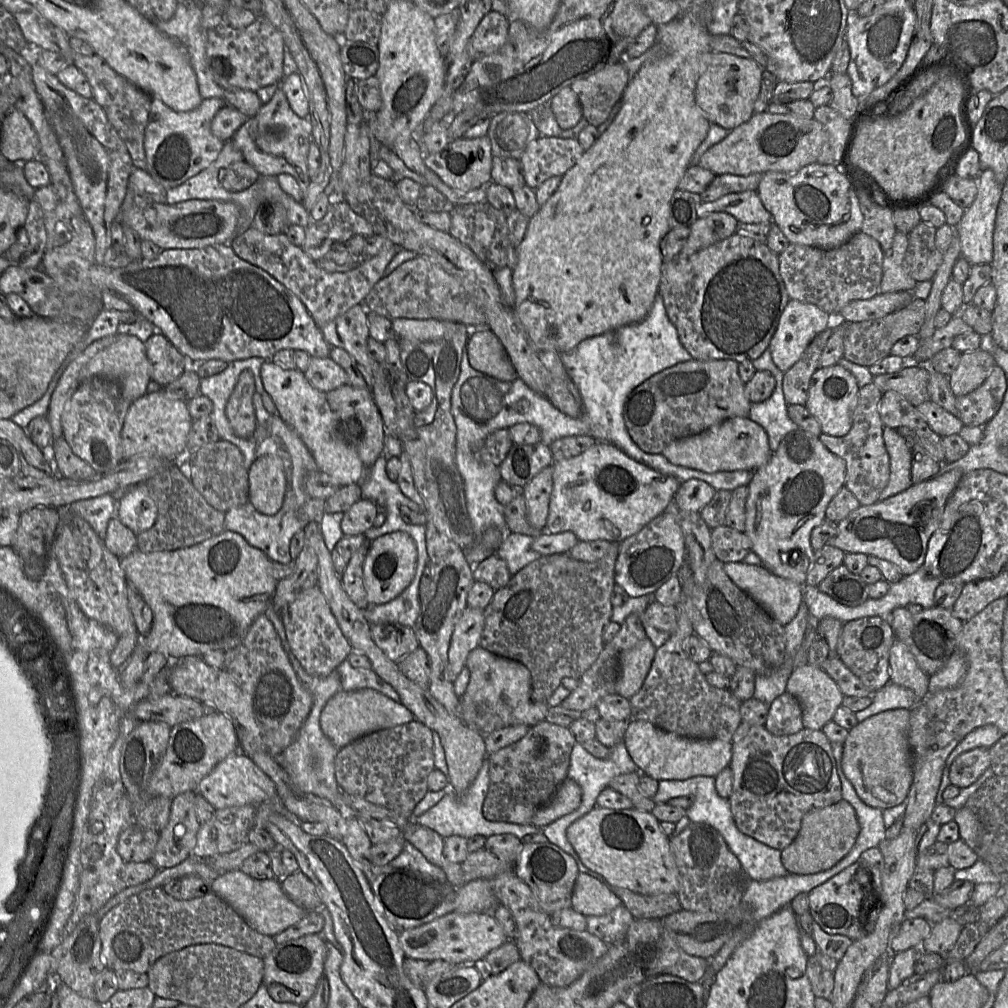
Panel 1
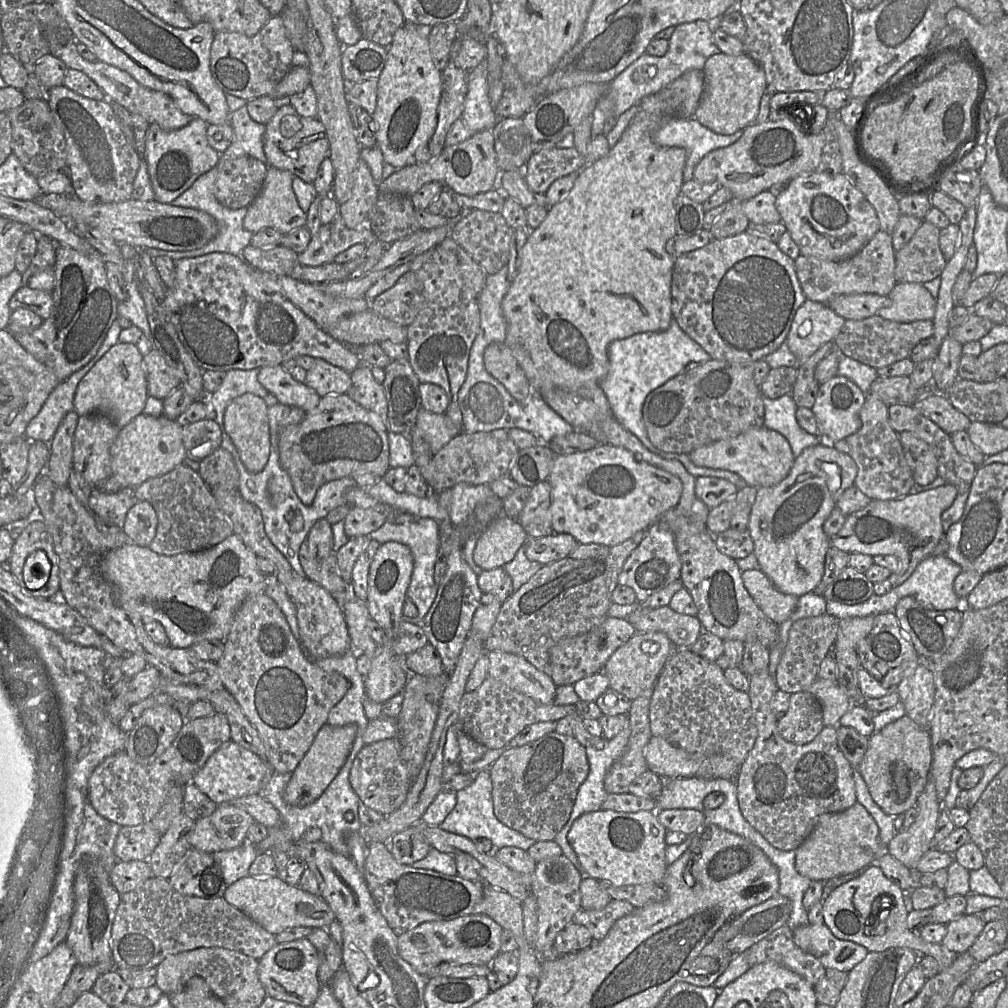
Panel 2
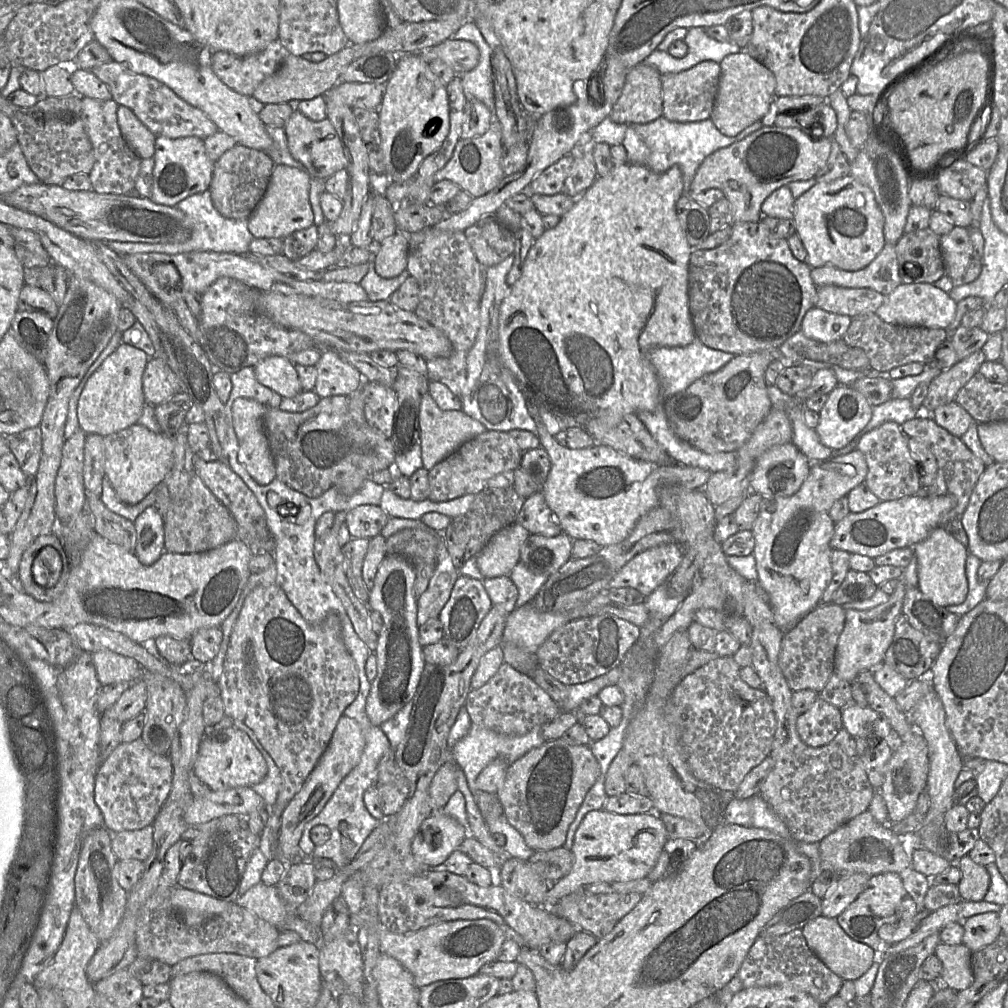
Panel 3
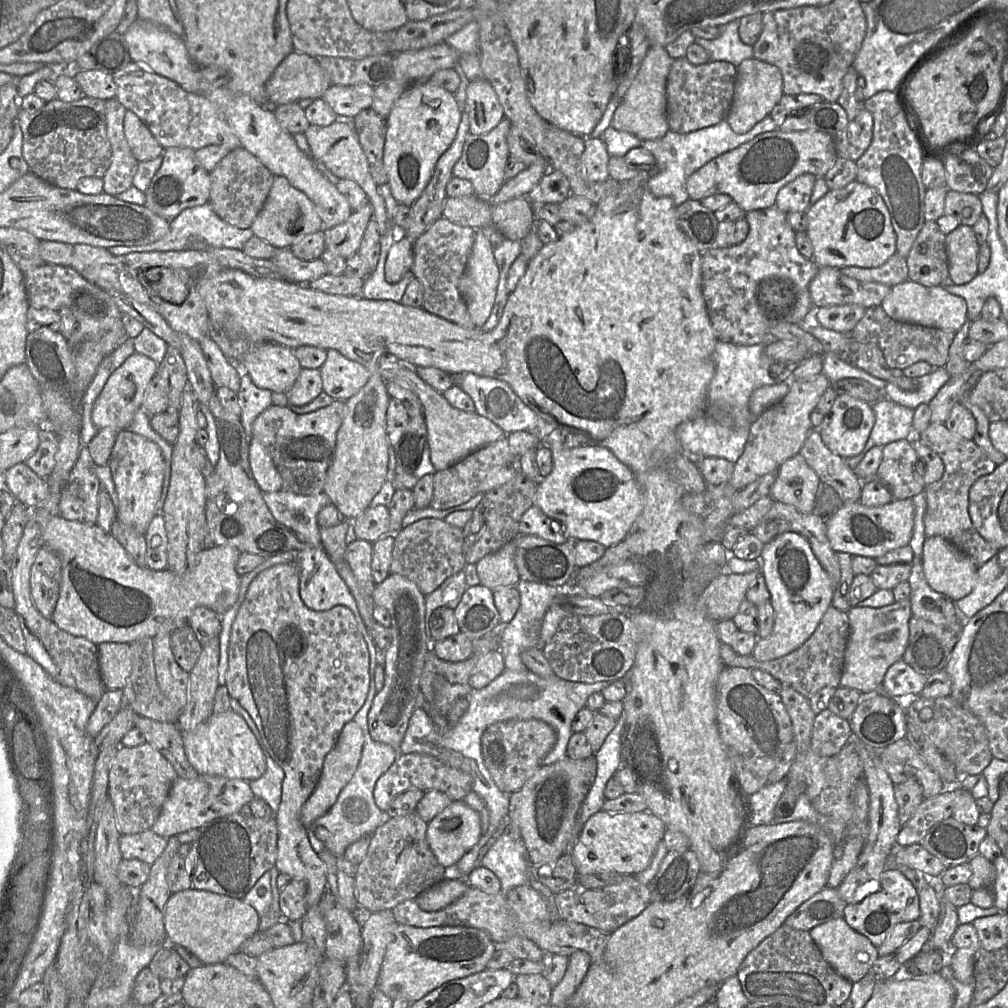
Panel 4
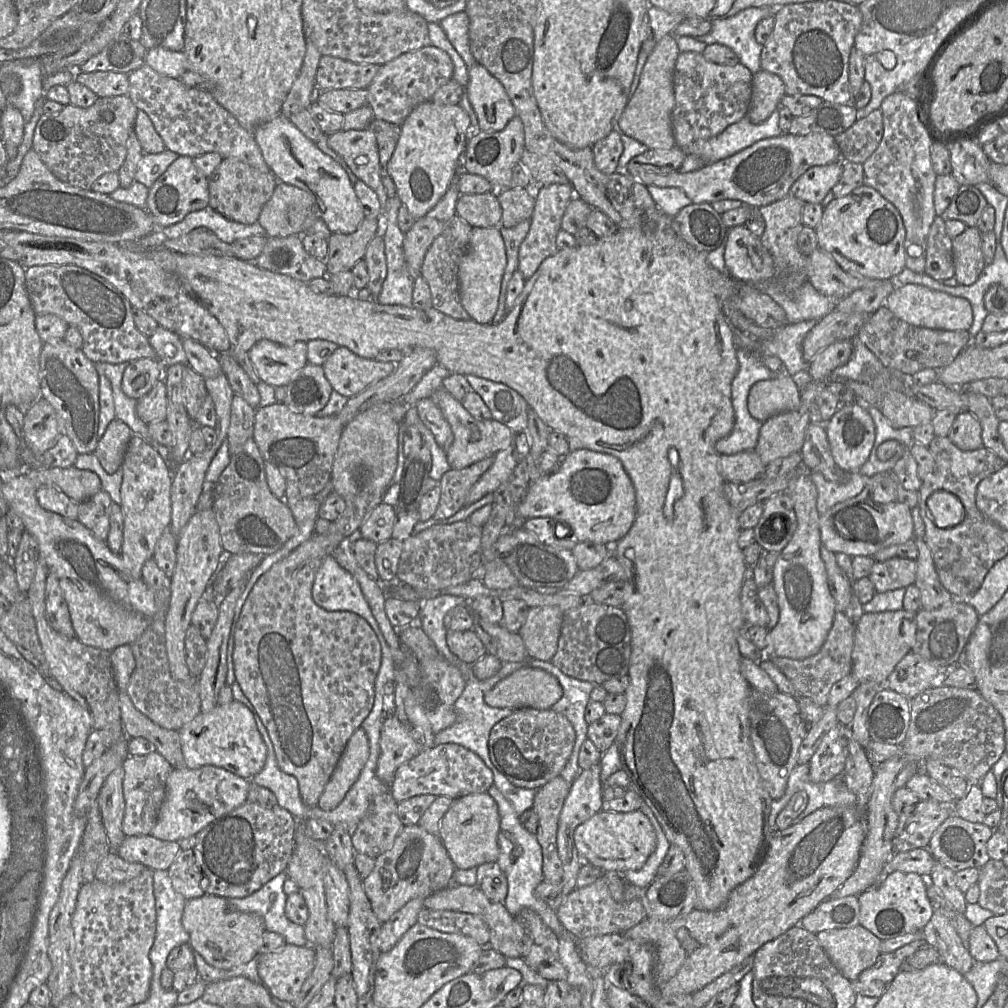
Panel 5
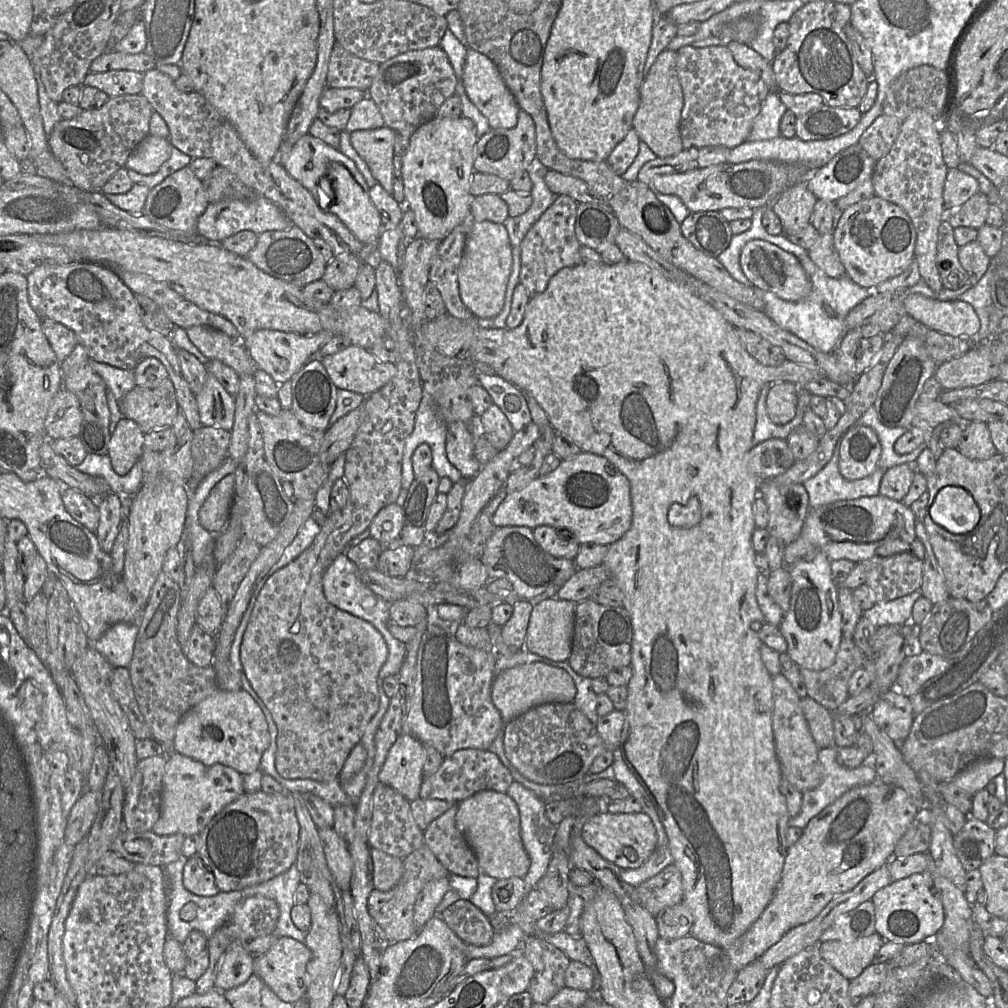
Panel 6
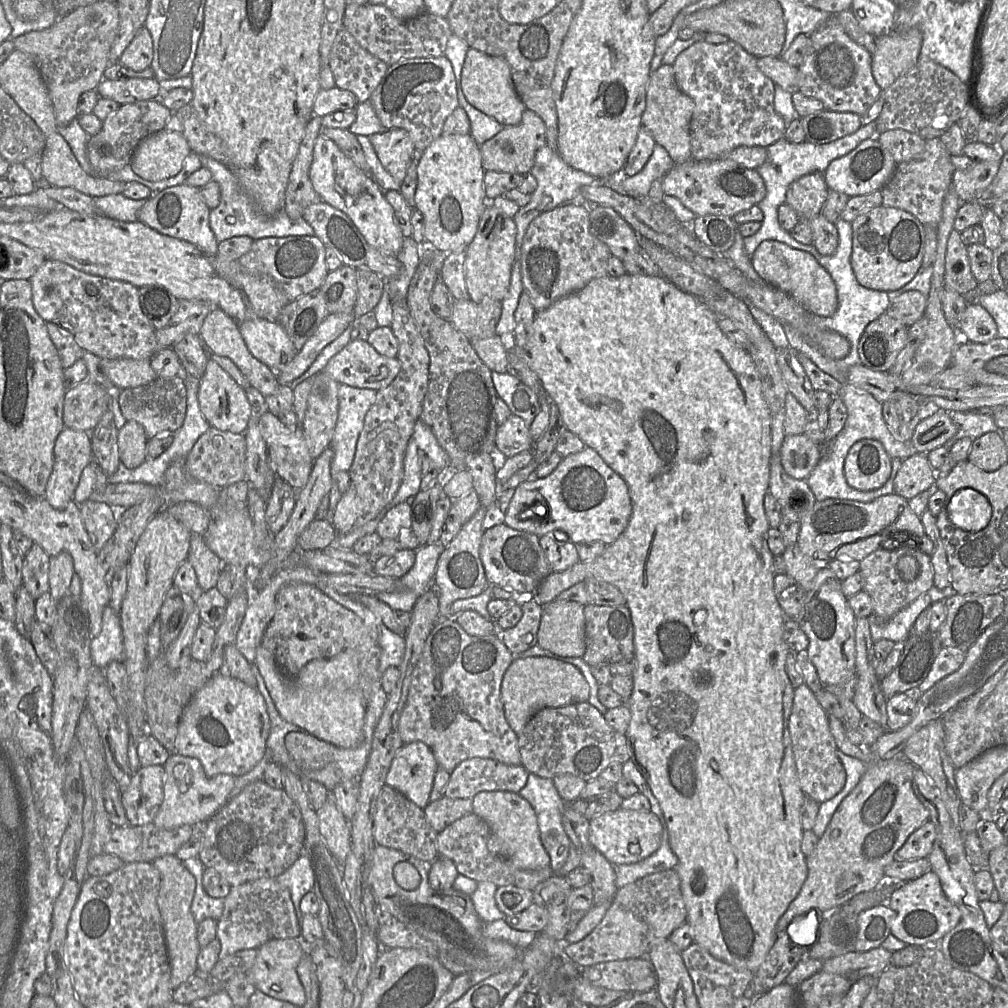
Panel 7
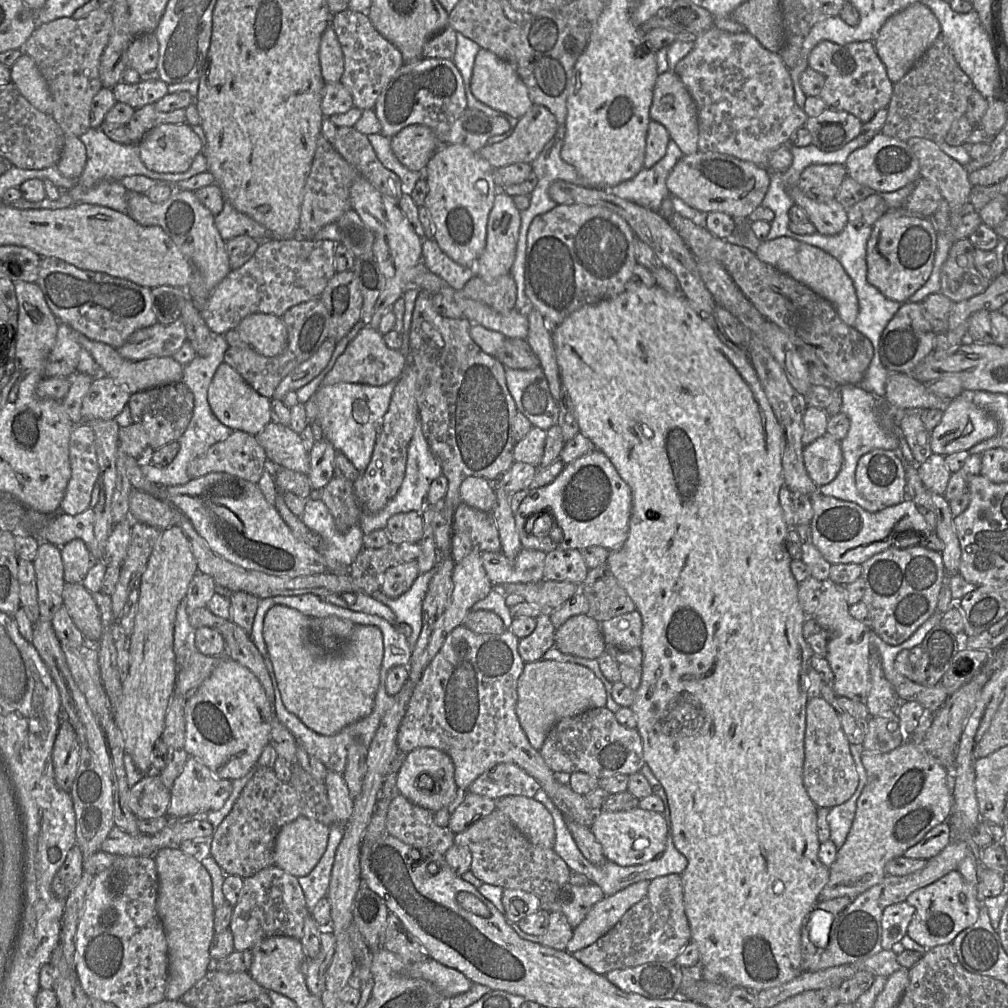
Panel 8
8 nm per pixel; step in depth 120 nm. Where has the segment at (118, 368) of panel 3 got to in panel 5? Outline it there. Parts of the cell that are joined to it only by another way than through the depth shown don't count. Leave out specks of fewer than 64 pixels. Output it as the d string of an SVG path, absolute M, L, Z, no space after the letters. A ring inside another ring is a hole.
M139 358L126 367L121 388L124 394L135 400L145 396L162 378L163 366L156 359Z

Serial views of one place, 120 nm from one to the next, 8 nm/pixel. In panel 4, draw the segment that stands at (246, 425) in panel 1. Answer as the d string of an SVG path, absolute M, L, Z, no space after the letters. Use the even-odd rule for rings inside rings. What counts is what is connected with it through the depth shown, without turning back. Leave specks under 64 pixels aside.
M251 437L249 463L253 477L262 492L282 489L282 478L269 452L255 437Z

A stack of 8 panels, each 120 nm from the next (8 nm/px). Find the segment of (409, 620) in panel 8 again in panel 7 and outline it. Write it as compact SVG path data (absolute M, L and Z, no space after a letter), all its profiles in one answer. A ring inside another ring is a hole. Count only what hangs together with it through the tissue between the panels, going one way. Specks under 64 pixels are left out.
M427 543L415 551L415 563L401 580L401 590L379 593L378 600L387 604L393 611L413 611L418 598L432 587L437 562L443 547L438 543Z

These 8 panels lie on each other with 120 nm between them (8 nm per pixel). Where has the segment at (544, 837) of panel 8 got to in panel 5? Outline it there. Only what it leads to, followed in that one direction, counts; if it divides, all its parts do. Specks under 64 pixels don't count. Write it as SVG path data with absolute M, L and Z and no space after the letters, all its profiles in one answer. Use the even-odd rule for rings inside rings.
M487 793L462 796L441 819L439 838L456 869L478 867L483 863L495 863L499 855L498 834L500 816L496 801Z

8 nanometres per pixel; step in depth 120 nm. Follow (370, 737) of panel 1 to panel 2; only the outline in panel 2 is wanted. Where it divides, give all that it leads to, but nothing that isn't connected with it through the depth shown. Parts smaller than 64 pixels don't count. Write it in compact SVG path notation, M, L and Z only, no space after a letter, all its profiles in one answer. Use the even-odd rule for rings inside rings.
M392 737L363 746L353 761L349 781L367 807L384 816L399 809L405 802L413 782L401 758L398 739Z

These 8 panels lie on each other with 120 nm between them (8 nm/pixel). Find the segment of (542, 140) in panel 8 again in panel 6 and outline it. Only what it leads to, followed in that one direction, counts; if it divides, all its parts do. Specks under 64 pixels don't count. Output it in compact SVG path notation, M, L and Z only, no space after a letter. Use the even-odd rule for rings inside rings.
M520 109L515 127L510 129L490 129L478 138L474 149L473 168L477 172L493 174L510 182L519 173L527 170L535 157L535 123L527 112Z

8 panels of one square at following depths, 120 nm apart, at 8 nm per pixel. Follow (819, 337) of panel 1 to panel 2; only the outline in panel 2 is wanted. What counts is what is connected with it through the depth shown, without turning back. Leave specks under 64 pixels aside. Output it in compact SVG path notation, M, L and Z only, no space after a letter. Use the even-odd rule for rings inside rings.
M826 343L797 367L797 378L790 393L797 407L812 409L819 390L815 369L833 349L837 349L834 343Z

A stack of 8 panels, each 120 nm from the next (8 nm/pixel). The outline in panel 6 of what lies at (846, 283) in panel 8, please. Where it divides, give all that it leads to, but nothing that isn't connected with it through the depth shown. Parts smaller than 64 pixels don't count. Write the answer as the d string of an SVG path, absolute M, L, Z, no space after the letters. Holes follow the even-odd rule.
M748 241L740 254L740 266L752 286L770 291L786 301L800 301L811 292L811 281L797 257L768 241Z

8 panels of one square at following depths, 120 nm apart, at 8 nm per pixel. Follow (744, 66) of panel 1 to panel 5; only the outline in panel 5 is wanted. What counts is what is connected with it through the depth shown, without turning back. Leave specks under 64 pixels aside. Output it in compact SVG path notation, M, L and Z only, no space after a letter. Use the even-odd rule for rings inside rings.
M759 70L753 74L752 93L745 117L753 124L765 121L779 108L785 94L784 83L778 75Z

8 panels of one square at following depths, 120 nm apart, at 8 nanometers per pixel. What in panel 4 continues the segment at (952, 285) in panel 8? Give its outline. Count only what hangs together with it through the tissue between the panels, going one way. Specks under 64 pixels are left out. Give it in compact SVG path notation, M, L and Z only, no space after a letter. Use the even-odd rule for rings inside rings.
M936 221L925 222L905 258L909 281L931 287L949 276L945 237Z

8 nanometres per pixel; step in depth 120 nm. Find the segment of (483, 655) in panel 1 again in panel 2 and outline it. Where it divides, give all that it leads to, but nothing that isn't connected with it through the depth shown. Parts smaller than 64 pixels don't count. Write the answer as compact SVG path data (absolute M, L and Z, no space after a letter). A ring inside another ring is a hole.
M500 650L486 651L488 677L545 705L554 703L557 686L551 676L539 671L525 658Z

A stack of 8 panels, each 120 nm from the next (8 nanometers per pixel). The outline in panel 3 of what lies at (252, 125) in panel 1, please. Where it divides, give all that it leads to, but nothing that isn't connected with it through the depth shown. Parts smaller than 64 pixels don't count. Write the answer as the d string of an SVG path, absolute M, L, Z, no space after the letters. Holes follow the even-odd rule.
M295 110L283 129L292 157L307 169L312 178L327 179L335 172L346 169L348 159L343 143L329 119L313 121Z

